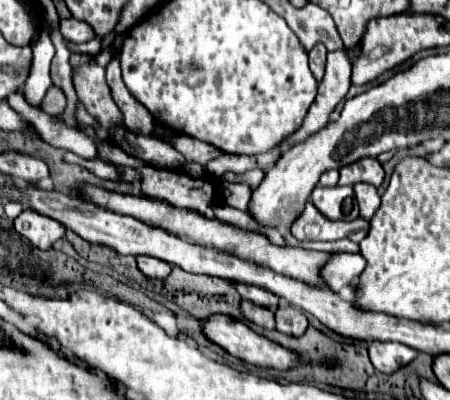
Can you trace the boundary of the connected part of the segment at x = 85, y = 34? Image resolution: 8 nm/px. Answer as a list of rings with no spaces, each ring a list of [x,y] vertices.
[[[62,19],[60,33],[66,41],[72,41],[72,43],[86,43],[96,37],[90,25],[84,25],[84,21],[76,21],[76,19]]]

